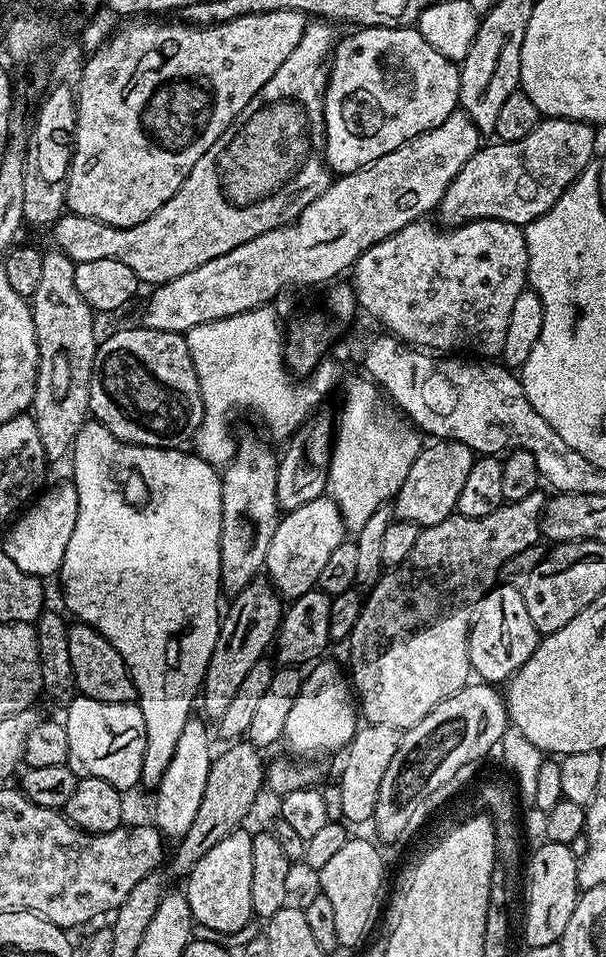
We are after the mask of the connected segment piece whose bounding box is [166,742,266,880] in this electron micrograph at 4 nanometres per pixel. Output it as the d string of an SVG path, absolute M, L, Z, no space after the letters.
M232 742L224 753L217 755L210 766L210 774L206 778L206 794L202 794L202 806L198 806L198 814L194 814L194 822L190 822L190 830L179 837L176 853L171 853L167 861L168 876L172 880L187 878L190 870L217 842L222 842L226 834L237 831L240 824L252 812L261 788L266 782L266 760L263 760L261 749L247 742Z

